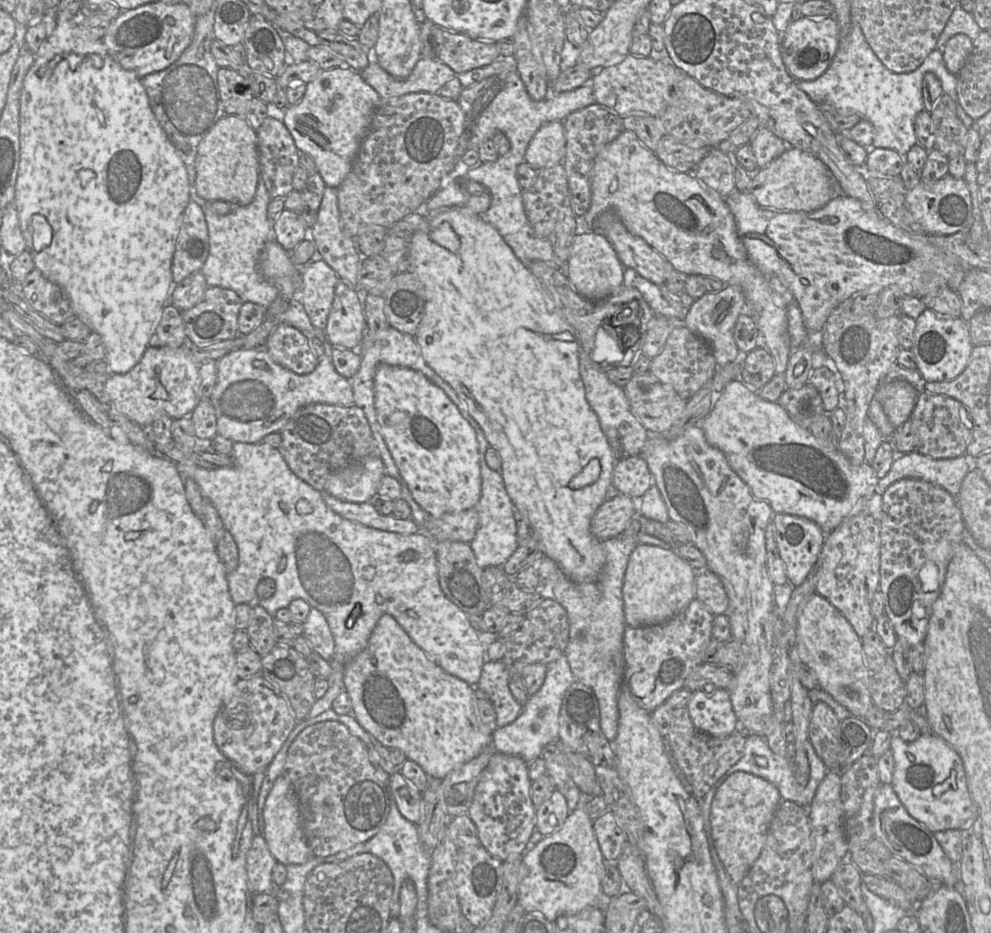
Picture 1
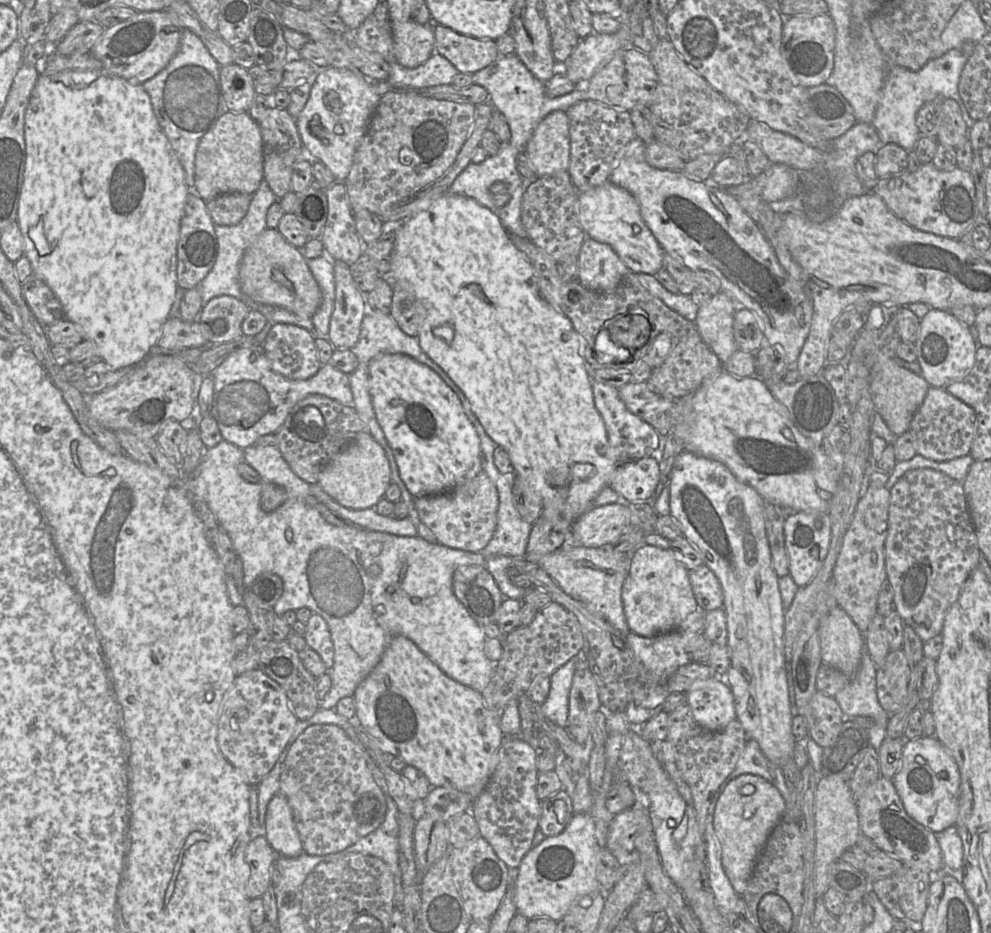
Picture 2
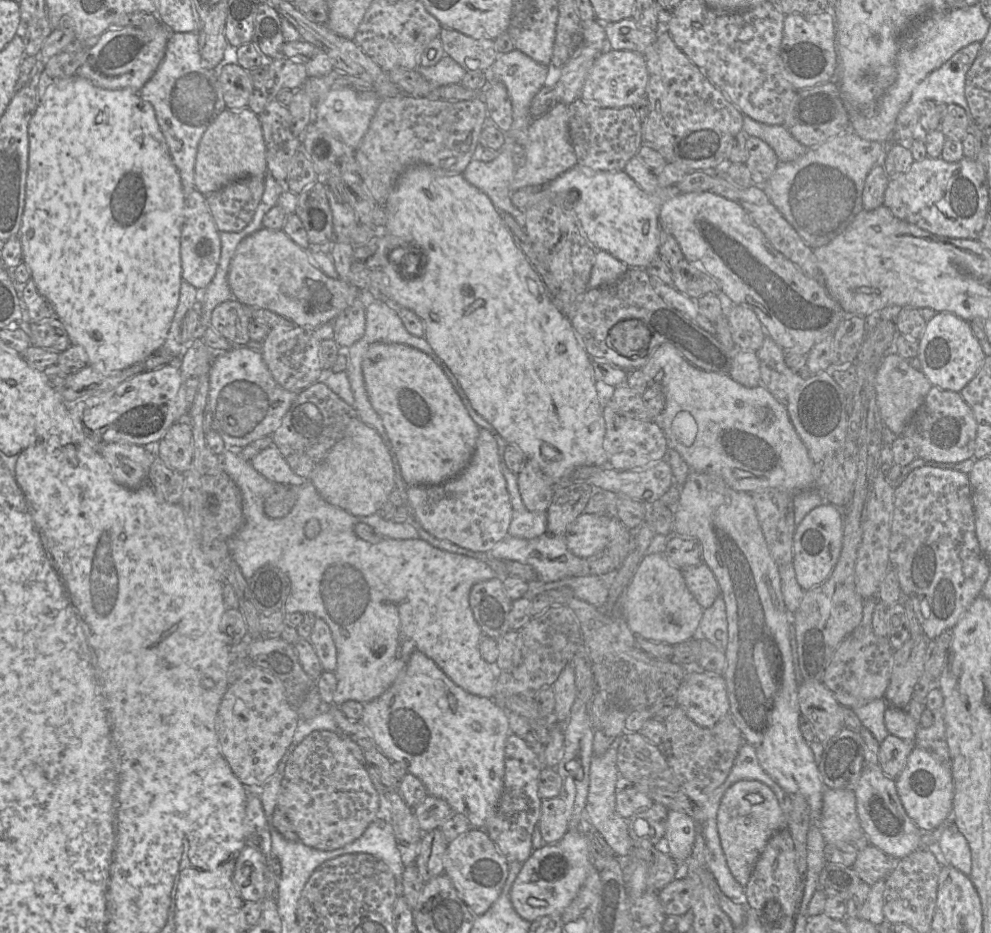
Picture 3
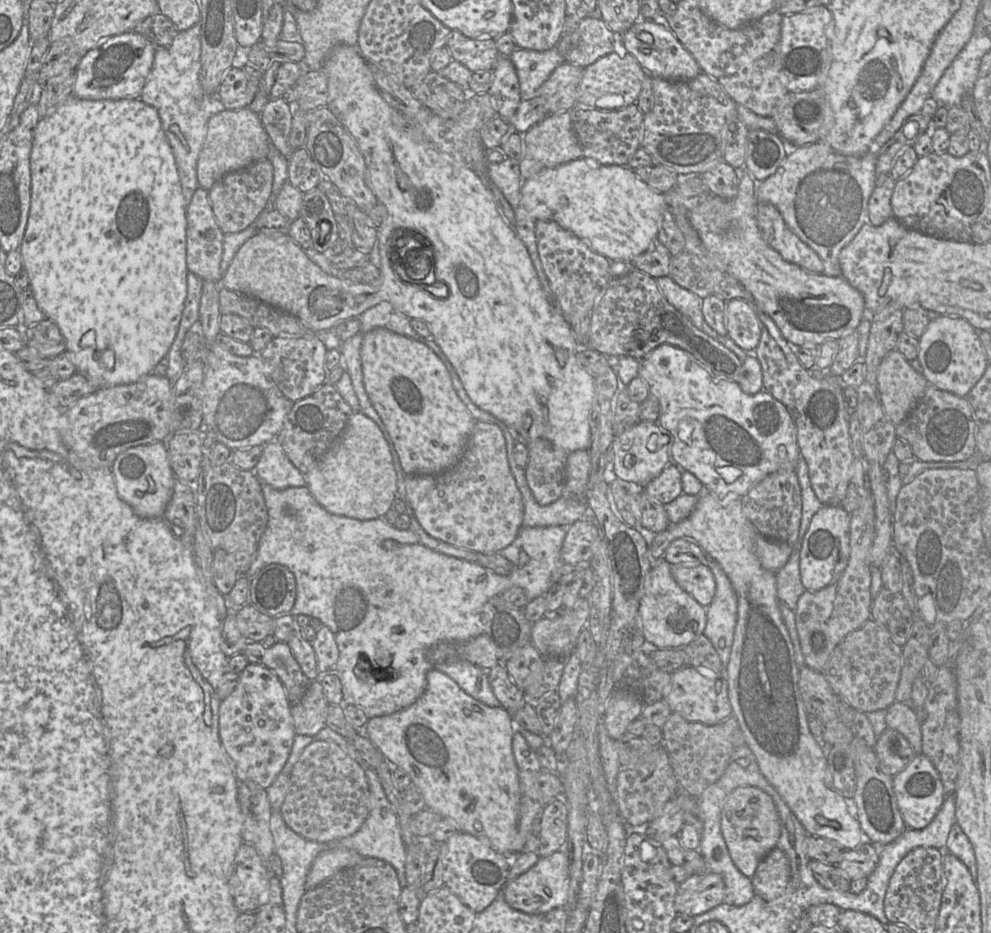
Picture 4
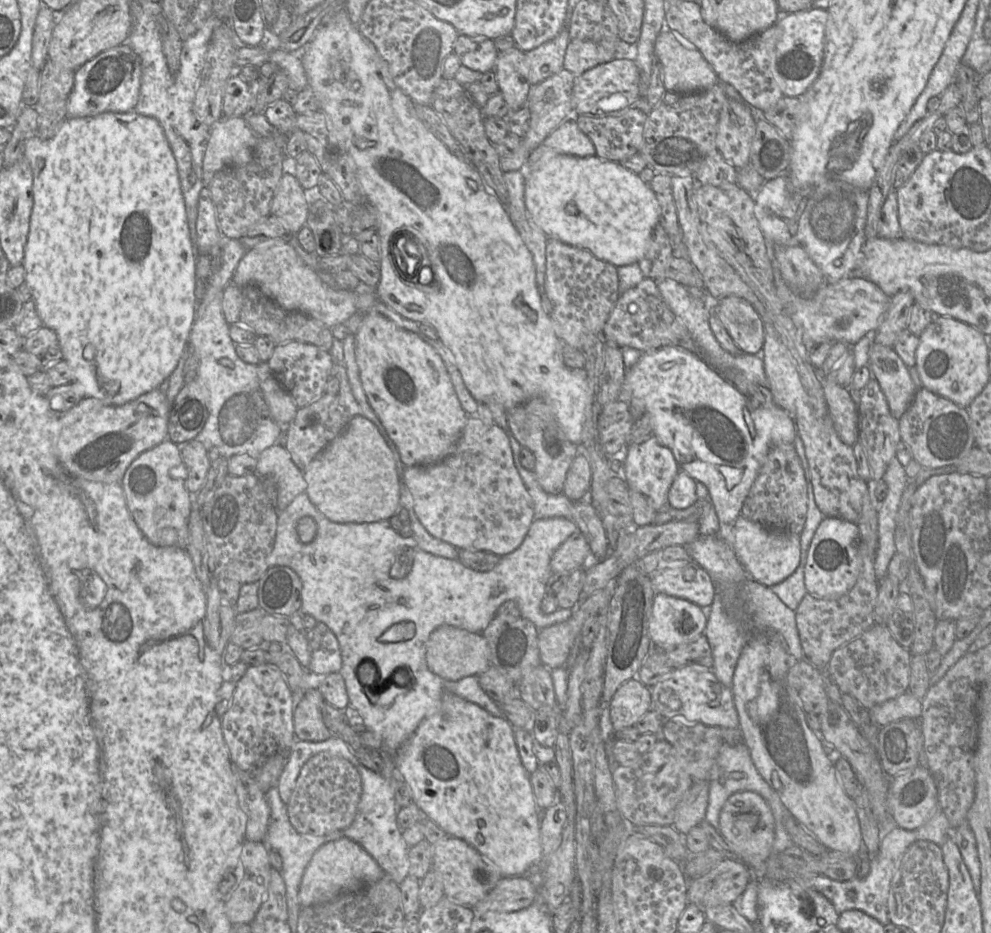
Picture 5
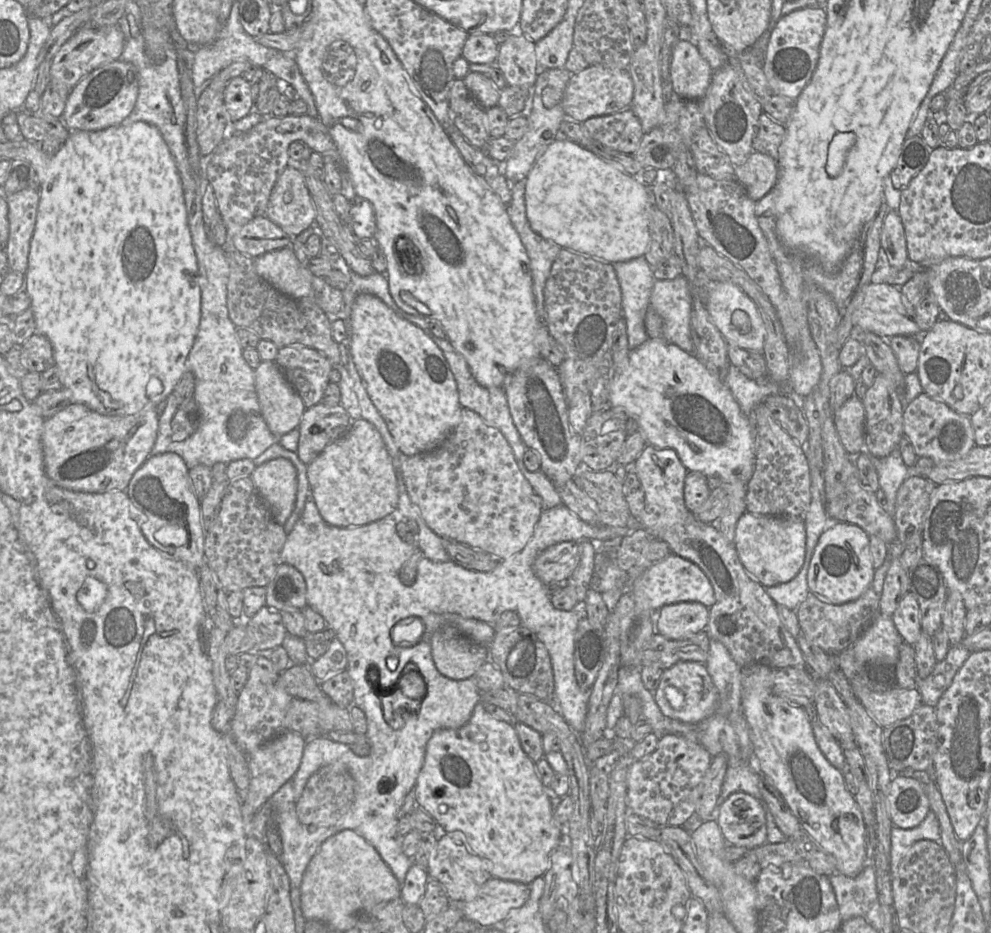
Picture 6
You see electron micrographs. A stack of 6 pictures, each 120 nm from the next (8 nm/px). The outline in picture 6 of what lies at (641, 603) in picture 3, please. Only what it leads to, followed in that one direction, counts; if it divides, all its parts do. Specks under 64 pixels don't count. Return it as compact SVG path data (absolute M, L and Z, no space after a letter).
M679 602L656 611L655 631L672 640L688 639L706 631L710 609L700 602Z

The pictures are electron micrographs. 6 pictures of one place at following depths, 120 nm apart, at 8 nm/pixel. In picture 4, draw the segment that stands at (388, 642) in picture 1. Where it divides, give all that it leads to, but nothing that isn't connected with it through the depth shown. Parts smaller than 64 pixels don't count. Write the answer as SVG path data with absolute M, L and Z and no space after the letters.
M437 669L426 675L424 693L410 706L395 713L368 719L364 734L391 766L404 770L423 795L426 808L453 821L459 832L488 839L499 854L520 853L526 839L518 833L520 785L512 749L516 726L503 707L489 707L465 693L455 681Z

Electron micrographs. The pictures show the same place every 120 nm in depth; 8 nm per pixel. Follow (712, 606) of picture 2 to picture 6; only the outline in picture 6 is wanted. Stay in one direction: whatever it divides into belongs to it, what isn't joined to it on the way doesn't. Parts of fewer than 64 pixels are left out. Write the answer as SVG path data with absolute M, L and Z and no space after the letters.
M674 553L647 567L633 582L631 591L637 605L652 612L679 602L700 602L711 608L716 601L713 586L704 572L695 563Z

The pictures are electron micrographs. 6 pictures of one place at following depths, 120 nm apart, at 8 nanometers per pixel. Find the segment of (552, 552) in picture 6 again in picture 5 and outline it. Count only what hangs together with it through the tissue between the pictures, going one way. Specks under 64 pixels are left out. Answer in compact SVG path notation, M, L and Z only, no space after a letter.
M577 531L553 553L550 561L552 573L572 572L587 567L591 562L591 549L585 536Z

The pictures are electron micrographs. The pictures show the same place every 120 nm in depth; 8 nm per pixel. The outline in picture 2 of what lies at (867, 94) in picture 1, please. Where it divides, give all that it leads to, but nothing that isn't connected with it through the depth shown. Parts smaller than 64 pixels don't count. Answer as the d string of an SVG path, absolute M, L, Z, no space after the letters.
M952 49L939 58L929 60L918 71L910 71L887 63L887 73L880 101L871 122L871 125L877 131L881 144L895 143L906 151L914 149L920 137L916 125L916 114L922 105L931 102L937 96L955 100L960 107L967 127L970 129L975 120L969 115L958 91L960 75L967 60L968 57L959 49Z

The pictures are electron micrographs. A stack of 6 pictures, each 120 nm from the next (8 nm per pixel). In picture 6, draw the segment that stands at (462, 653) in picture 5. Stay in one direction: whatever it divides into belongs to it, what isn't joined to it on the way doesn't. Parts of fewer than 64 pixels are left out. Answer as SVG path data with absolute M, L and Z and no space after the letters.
M449 625L440 627L432 634L430 646L437 670L452 680L473 677L478 668L489 660L487 646Z

